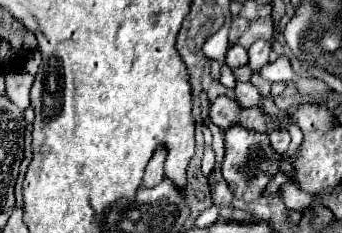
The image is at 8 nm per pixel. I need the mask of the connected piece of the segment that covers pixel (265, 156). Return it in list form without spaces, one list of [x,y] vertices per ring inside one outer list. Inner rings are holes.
[[[234,125],[224,131],[224,147],[226,151],[222,159],[222,169],[224,169],[224,179],[232,189],[232,195],[246,203],[260,199],[268,183],[274,179],[274,175],[280,173],[280,163],[282,163],[282,155],[274,151],[270,145],[270,135],[260,131],[250,131],[244,125]]]

